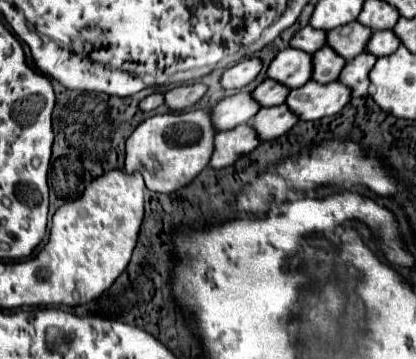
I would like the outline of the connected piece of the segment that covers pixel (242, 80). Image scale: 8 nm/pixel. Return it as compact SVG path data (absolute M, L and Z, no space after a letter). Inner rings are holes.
M247 57L223 73L221 85L225 89L241 89L249 85L259 75L261 69L263 69L263 61L259 57Z

